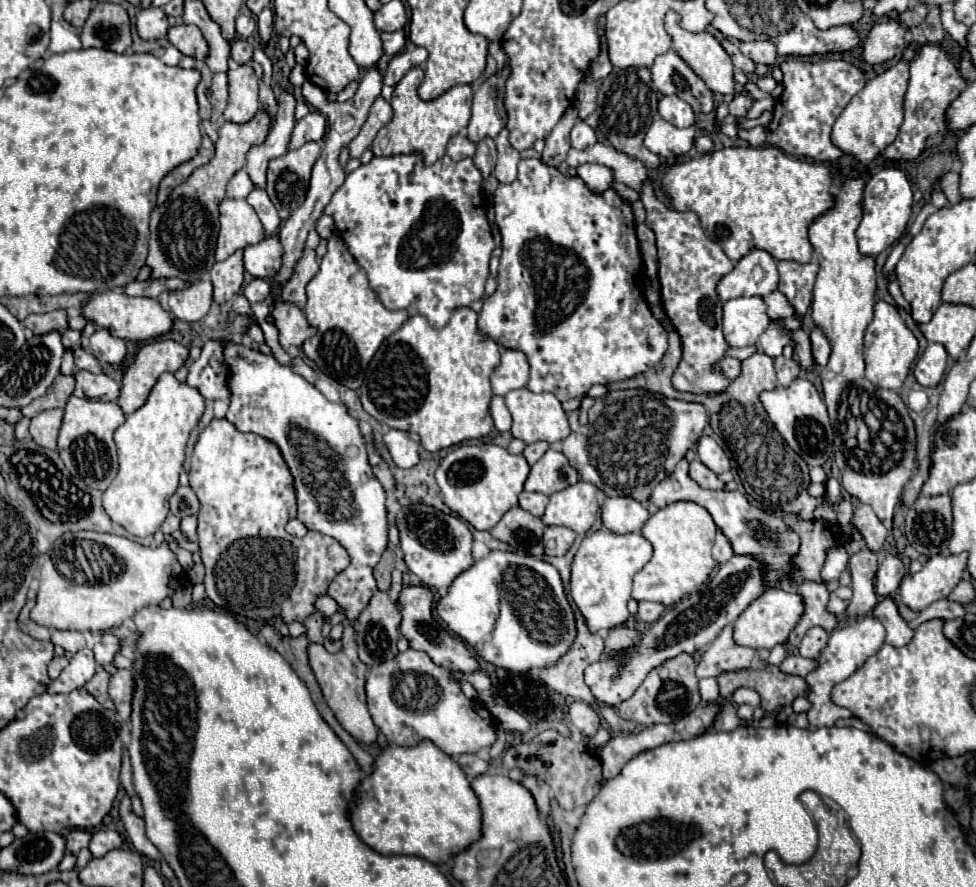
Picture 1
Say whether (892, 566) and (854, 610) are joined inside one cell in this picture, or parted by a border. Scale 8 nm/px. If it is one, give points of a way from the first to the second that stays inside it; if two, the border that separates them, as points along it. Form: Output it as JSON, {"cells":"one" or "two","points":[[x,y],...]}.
{"cells":"two","points":[[879,599],[875,591],[875,581],[876,574],[878,571],[878,564],[880,561]]}

